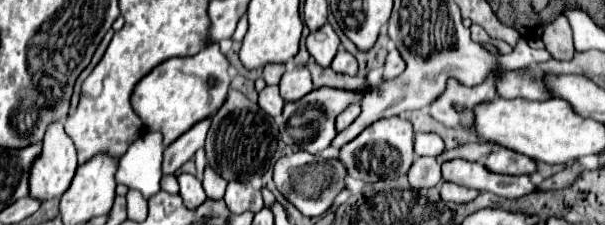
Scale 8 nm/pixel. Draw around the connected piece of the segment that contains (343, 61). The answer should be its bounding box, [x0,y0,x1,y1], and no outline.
[331,47,357,75]

